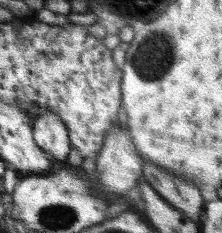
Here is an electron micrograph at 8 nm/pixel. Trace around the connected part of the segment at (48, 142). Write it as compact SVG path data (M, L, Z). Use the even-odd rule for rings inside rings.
M51 112L41 113L35 120L33 134L36 135L37 146L50 153L59 163L67 160L72 143L64 121Z

